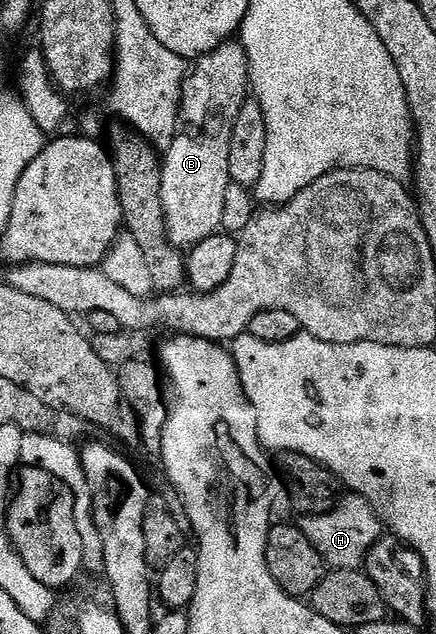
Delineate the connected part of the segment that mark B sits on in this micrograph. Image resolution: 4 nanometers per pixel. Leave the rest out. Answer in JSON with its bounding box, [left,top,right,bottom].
[161,39,250,247]

